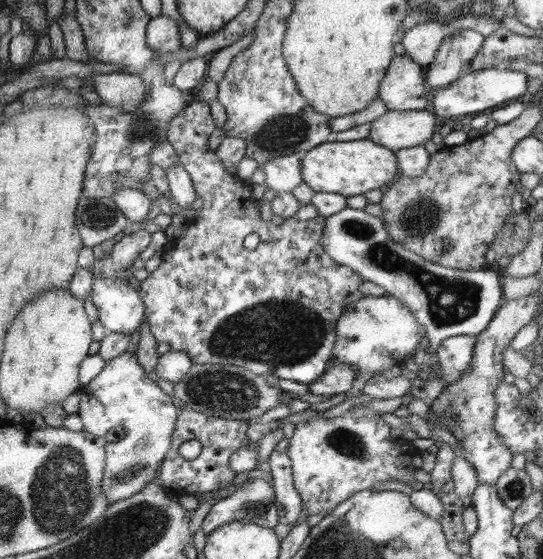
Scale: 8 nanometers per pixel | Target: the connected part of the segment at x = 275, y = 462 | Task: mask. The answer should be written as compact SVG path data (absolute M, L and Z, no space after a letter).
M274 450L268 463L272 468L270 474L273 478L275 501L281 503L285 510L282 521L292 527L300 516L305 515L305 507L300 493L293 485L291 461L286 452Z

